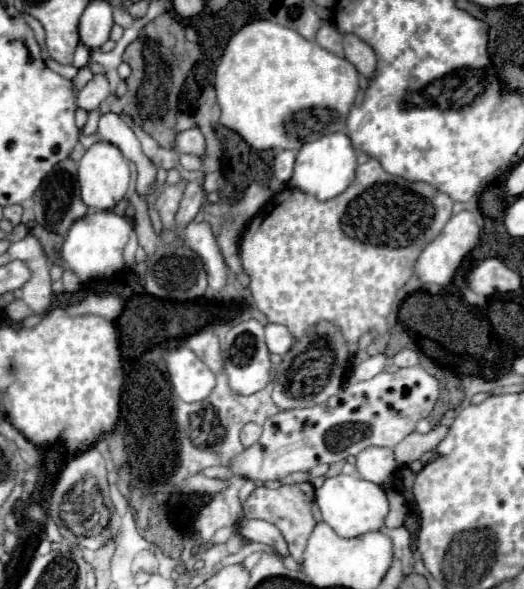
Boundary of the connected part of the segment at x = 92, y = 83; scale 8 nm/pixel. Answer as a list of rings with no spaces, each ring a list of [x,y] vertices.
[[[95,74],[83,90],[77,92],[77,106],[91,112],[101,106],[101,102],[109,96],[109,80],[105,74]]]

